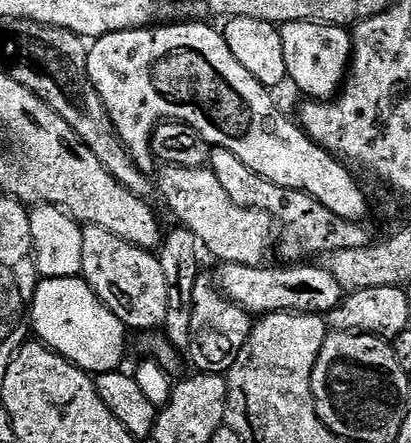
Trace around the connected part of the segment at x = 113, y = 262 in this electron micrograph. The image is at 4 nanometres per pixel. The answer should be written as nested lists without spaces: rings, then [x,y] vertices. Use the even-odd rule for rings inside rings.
[[[83,226],[82,236],[84,237],[84,261],[82,262],[81,278],[100,297],[103,305],[120,321],[127,329],[138,330],[138,333],[150,333],[161,328],[167,316],[168,292],[167,282],[164,281],[161,261],[154,251],[145,251],[120,237],[116,233],[108,233],[108,229],[103,227]]]

